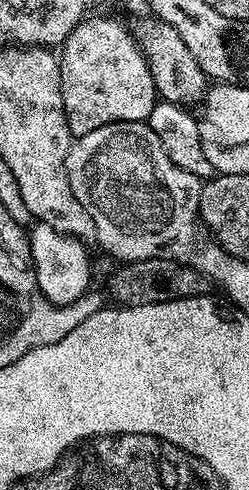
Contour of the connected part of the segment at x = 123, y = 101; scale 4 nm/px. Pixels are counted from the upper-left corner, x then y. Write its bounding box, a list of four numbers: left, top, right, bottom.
[59,17,157,138]

